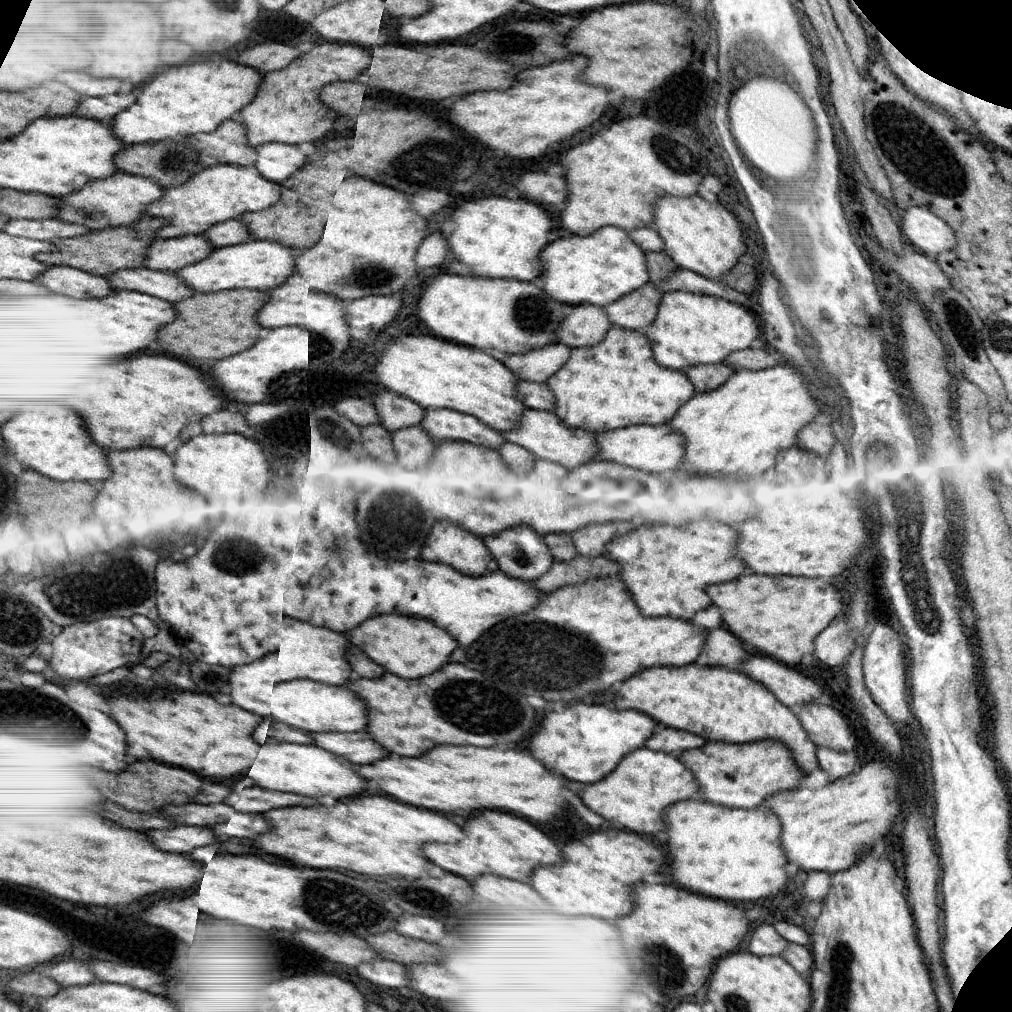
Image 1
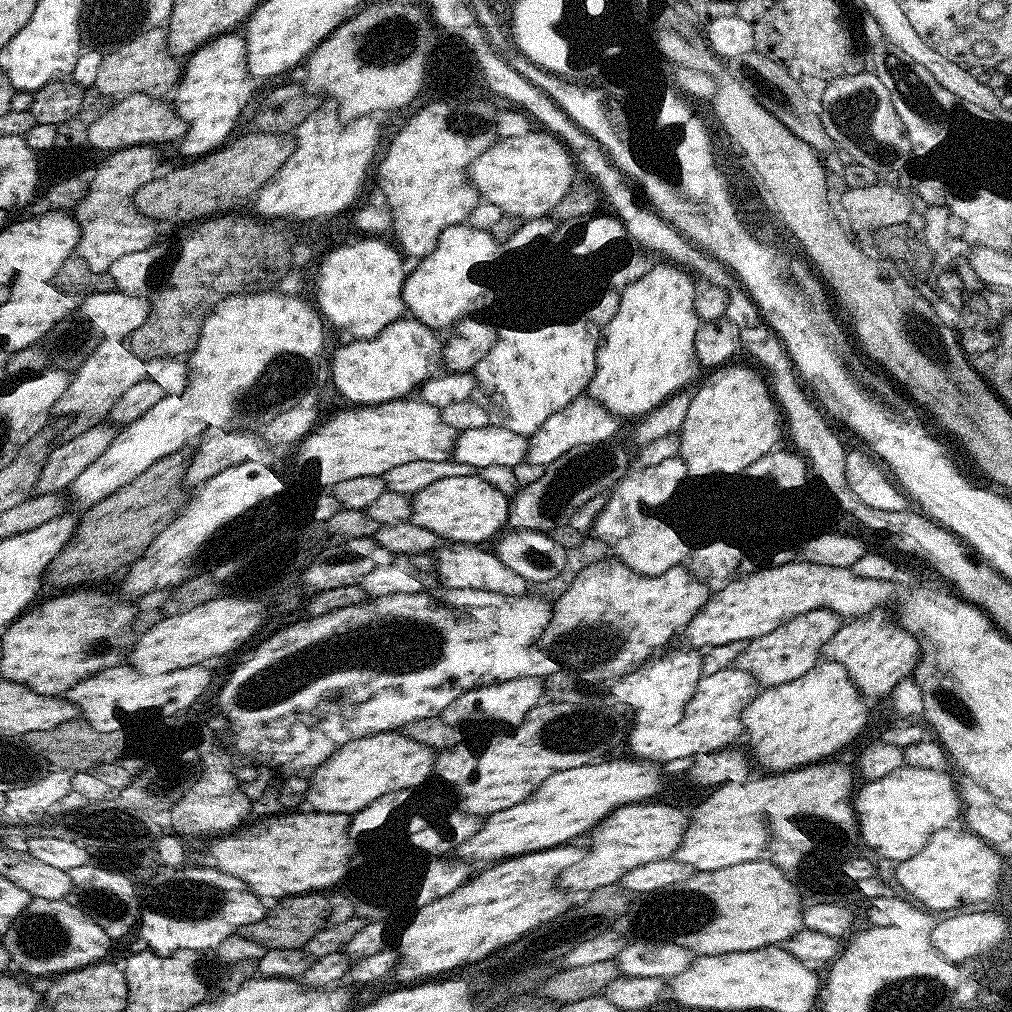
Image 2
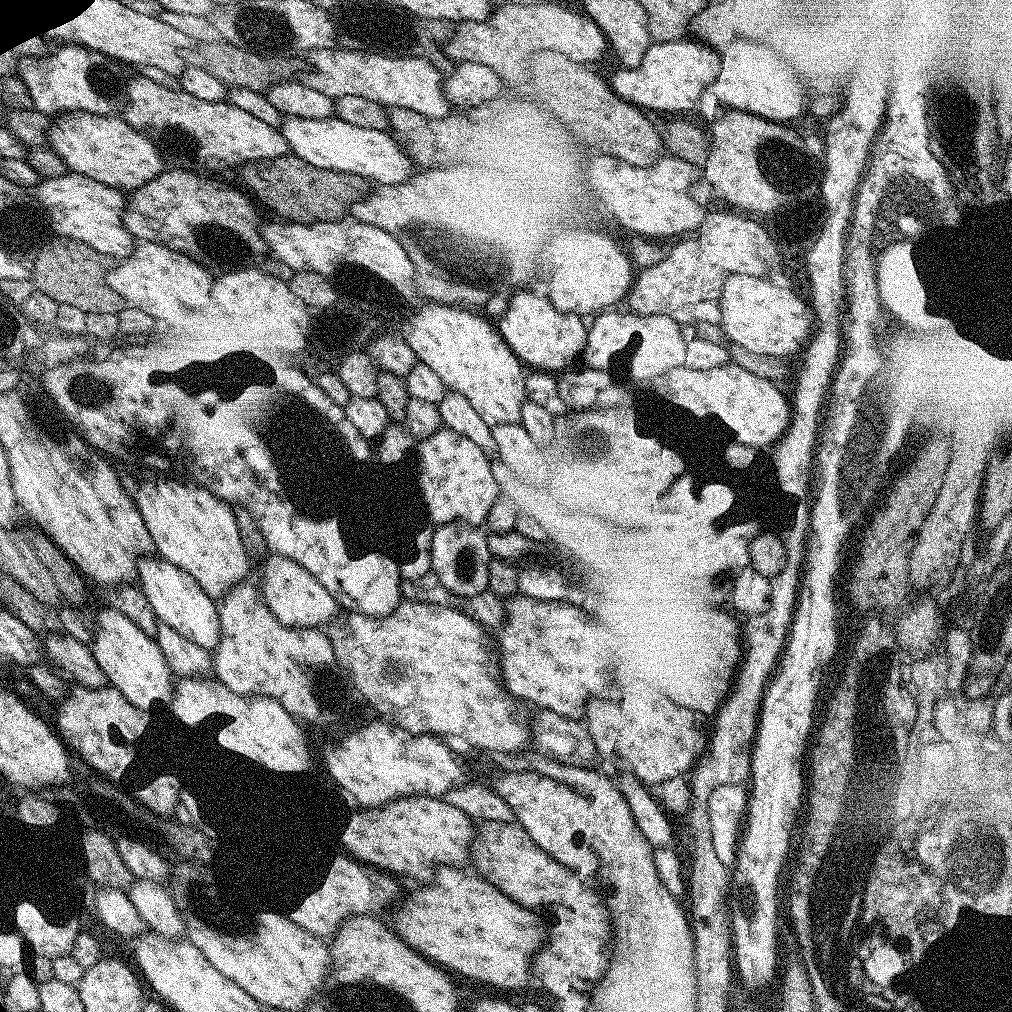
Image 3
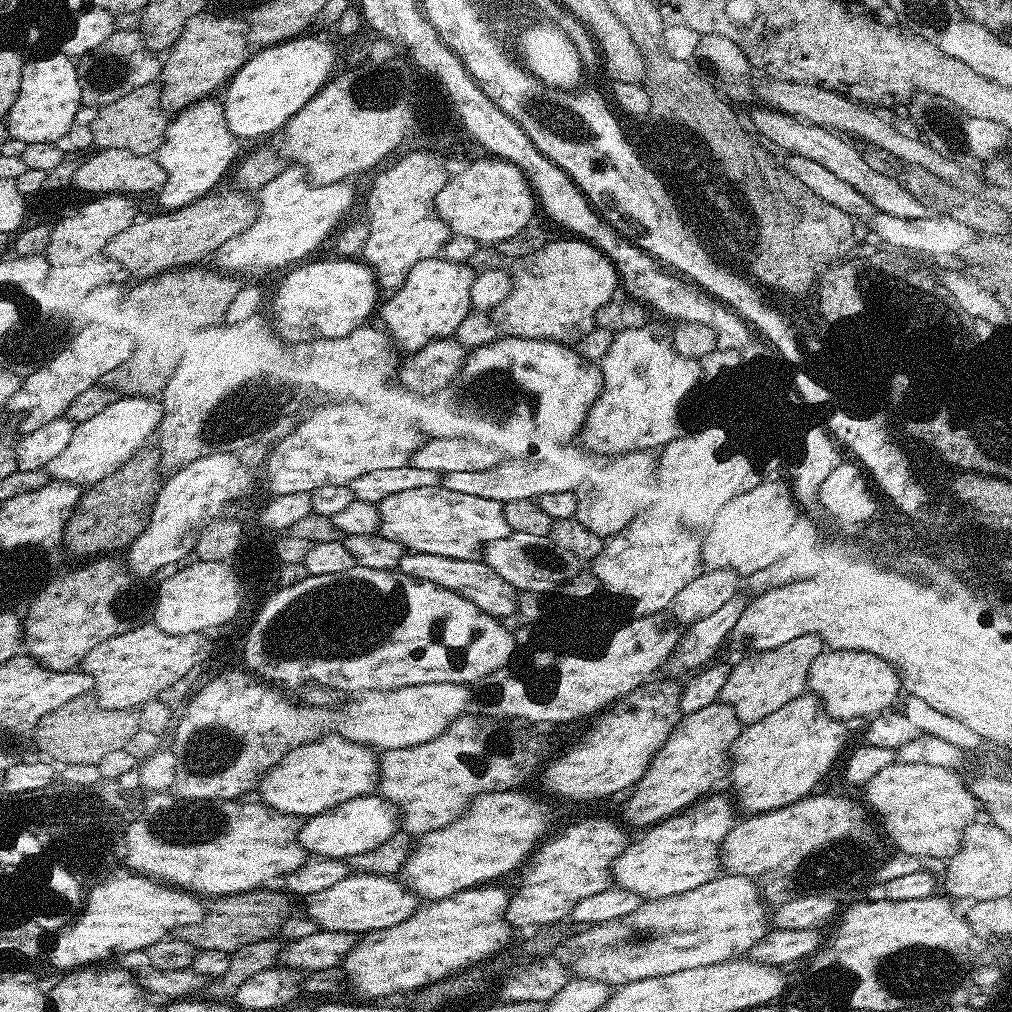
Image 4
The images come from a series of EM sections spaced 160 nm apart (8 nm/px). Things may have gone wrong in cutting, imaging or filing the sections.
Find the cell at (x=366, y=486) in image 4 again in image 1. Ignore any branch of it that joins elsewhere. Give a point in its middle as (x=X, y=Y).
(x=442, y=426)

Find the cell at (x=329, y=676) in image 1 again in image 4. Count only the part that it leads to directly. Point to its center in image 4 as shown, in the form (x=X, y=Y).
(x=309, y=779)

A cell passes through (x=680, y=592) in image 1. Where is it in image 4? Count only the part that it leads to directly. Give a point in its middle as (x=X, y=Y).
(x=645, y=570)

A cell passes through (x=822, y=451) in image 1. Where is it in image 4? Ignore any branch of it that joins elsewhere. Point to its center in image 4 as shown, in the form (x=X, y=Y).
(x=693, y=340)

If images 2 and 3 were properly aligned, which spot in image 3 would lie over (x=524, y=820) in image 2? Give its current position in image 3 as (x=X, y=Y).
(x=244, y=733)

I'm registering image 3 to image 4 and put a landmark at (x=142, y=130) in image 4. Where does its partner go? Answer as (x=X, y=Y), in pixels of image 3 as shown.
(x=654, y=9)

